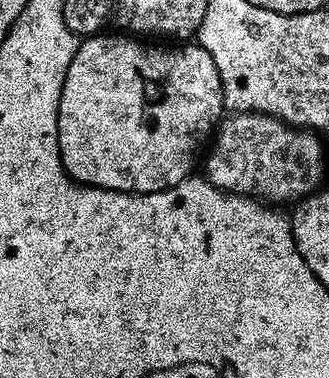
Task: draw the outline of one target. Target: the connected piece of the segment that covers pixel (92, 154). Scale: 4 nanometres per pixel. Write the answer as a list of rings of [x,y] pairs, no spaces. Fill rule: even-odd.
[[[96,35],[78,42],[73,63],[69,63],[69,71],[65,75],[65,87],[59,91],[59,160],[61,167],[81,185],[96,185],[99,189],[115,189],[118,193],[156,193],[165,191],[186,177],[192,176],[195,156],[199,148],[212,136],[225,113],[223,104],[223,84],[221,75],[217,75],[217,63],[213,63],[213,55],[205,51],[198,43],[183,43],[180,49],[154,49],[151,45],[142,45],[142,40],[131,35]]]

